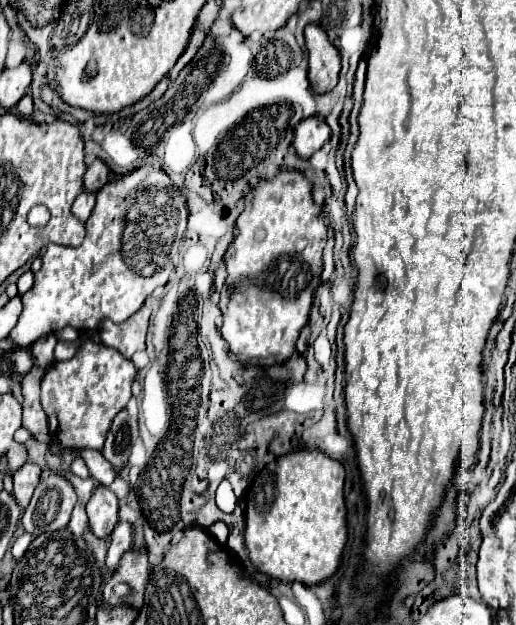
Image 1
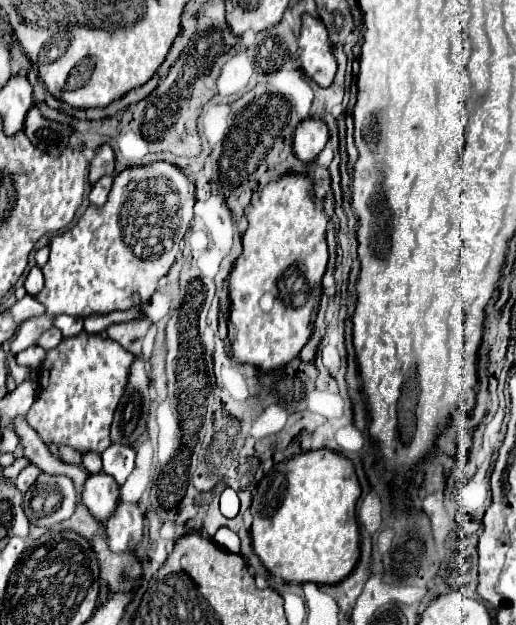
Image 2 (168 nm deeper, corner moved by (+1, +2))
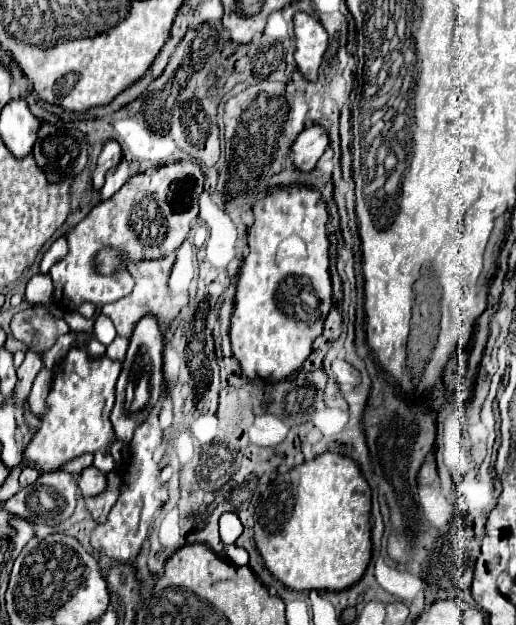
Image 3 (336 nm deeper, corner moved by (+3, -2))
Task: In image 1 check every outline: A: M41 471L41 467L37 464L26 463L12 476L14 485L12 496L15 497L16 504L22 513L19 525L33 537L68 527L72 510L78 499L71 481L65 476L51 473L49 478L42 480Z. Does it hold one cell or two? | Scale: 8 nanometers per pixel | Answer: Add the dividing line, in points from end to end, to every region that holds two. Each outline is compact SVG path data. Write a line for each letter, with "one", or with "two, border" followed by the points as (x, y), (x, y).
A: two, border (41, 478), (33, 490), (23, 513)

